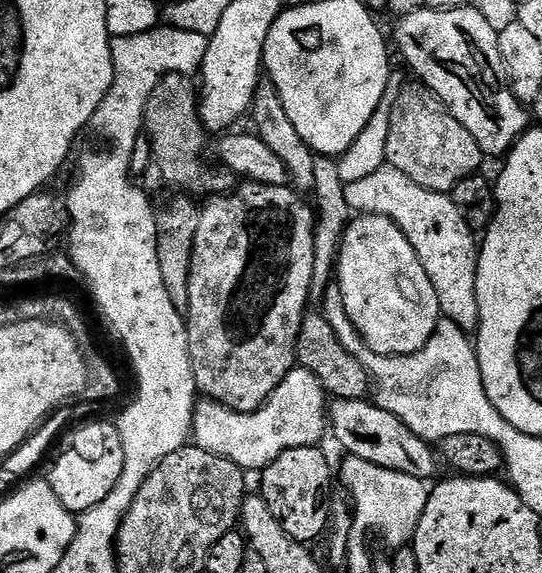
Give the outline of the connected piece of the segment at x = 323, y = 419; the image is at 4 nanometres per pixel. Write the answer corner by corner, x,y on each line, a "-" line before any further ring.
297,366
290,369
256,412
235,412
217,400
201,399
192,415
191,439
195,447
218,454
240,468
263,470
286,450
319,445
330,428
329,407
329,397
318,378

